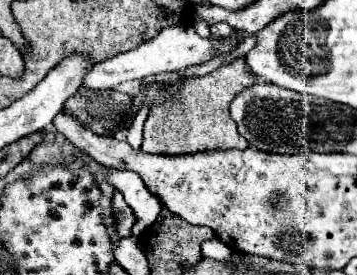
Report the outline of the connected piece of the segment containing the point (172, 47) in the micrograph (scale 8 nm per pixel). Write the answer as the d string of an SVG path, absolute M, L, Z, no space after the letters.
M193 24L185 26L169 26L159 32L153 40L129 50L127 54L117 54L113 58L107 58L105 62L97 62L89 68L89 72L83 78L83 86L89 90L111 90L121 82L129 80L143 80L145 76L155 76L163 72L177 72L181 68L187 68L191 64L201 64L213 58L213 50L219 54L229 52L233 46L233 38L223 38L221 42L213 42L209 38L201 38L195 34Z

